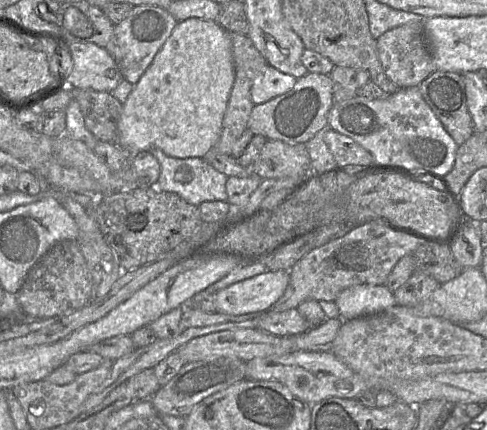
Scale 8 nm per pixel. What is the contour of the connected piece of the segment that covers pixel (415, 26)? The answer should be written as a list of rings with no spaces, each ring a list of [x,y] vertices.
[[[412,21],[382,34],[377,40],[377,51],[384,72],[399,88],[418,86],[436,71],[436,65],[424,34],[424,21]]]

